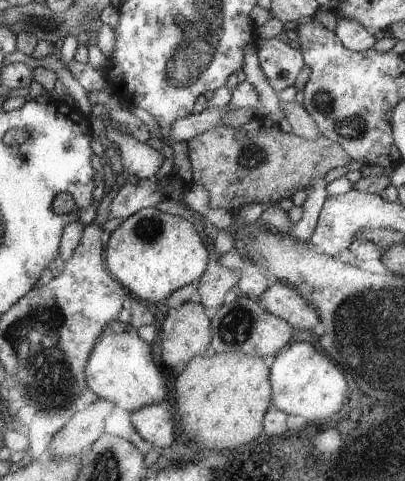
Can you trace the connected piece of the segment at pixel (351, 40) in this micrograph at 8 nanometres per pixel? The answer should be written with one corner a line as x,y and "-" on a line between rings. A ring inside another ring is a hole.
340,17
335,32
347,48
355,52
372,50
379,35
350,18

